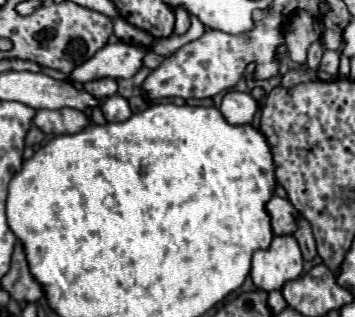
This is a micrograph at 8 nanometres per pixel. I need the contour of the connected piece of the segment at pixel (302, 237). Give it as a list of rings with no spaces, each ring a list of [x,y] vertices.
[[[302,217],[298,219],[298,231],[294,233],[294,237],[302,249],[304,261],[312,261],[318,255],[318,251],[316,251],[316,241],[312,237],[312,231],[310,231],[310,225],[306,223],[306,219],[302,219]]]

